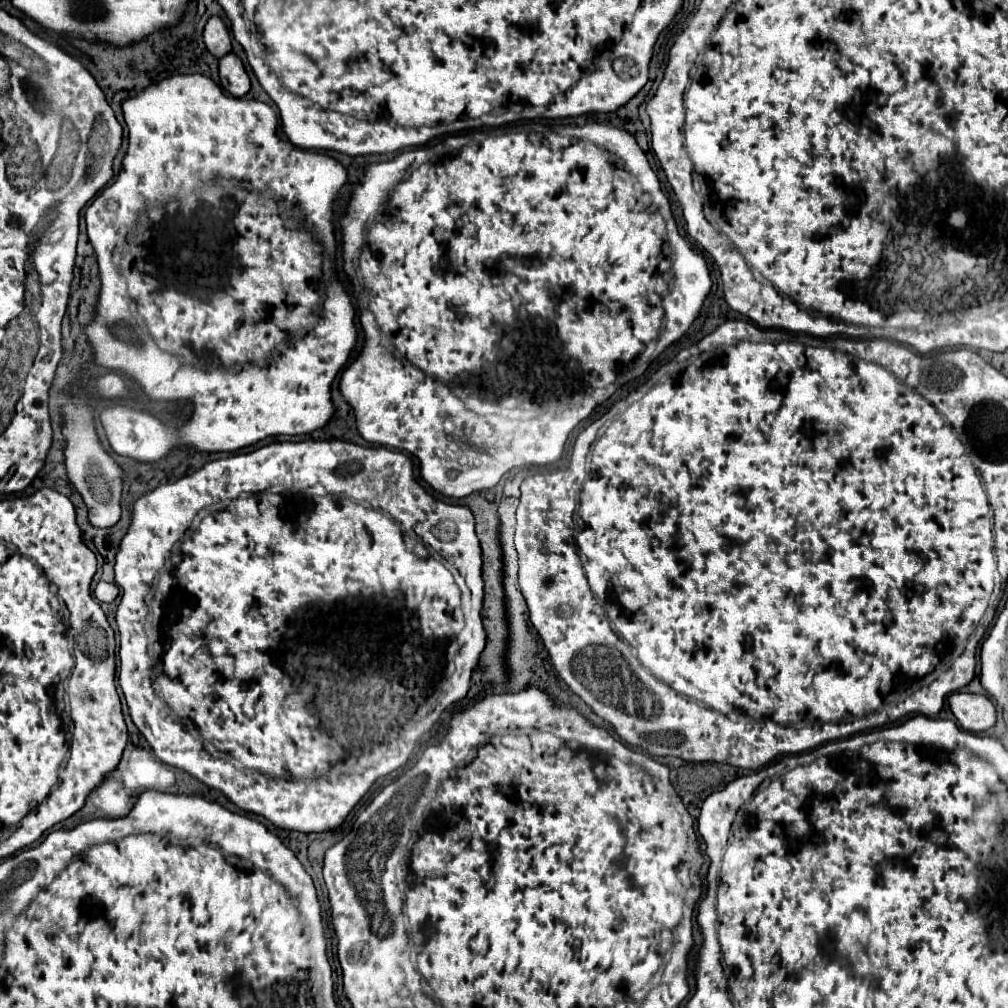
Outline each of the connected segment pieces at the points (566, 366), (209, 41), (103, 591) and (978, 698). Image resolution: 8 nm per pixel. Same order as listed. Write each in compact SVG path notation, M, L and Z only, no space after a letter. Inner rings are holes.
M599 122L588 123L582 127L571 125L571 128L562 128L560 130L562 136L552 130L554 128L546 128L542 124L532 126L532 128L512 126L510 130L508 128L480 128L480 130L460 134L460 136L448 136L442 144L436 144L432 148L418 148L418 150L402 152L394 160L372 164L372 166L368 166L362 182L356 186L354 196L348 206L348 214L342 218L342 230L346 232L346 244L344 244L346 272L350 274L352 264L354 264L354 242L358 236L354 232L366 232L366 246L362 246L360 262L358 262L362 280L364 280L364 296L368 300L368 308L374 312L376 324L380 322L378 324L380 334L382 332L392 334L392 344L406 362L402 364L400 360L394 360L394 356L390 356L390 352L386 352L386 348L382 348L382 342L380 342L380 336L376 330L364 330L366 332L364 352L360 352L360 356L344 370L342 380L340 380L340 392L356 412L358 432L362 434L364 440L368 440L372 444L380 444L380 446L398 448L398 450L404 450L404 452L416 456L420 462L420 476L436 492L450 496L450 498L464 498L476 490L488 490L488 488L496 486L498 480L502 478L502 474L506 474L514 466L544 466L544 464L550 464L550 460L558 462L562 458L564 444L566 444L570 430L592 412L588 408L586 400L592 400L592 404L596 404L594 402L596 398L590 396L588 390L610 386L622 372L626 372L630 368L634 368L634 374L640 376L662 350L666 350L670 344L686 334L690 324L698 316L702 302L712 286L705 259L678 234L676 222L670 212L668 198L662 194L660 182L658 182L656 174L652 172L644 152L638 148L634 136L630 136L624 130L618 130L618 127ZM608 310L610 310L610 316L606 316L606 324L600 324L600 314L606 314ZM494 364L506 364L506 396L504 398L502 398L502 372L494 372ZM570 368L576 370L576 374L580 374L580 378L584 376L584 394L580 392L570 397ZM455 429L463 429L464 435L461 440L473 446L475 431L475 447L485 451L487 447L494 446L495 456L488 452L468 452L468 454L456 456L452 450L438 450L438 448L448 446L446 436L453 434Z
M212 16L206 22L204 42L206 42L206 48L210 50L210 54L214 54L216 58L222 58L224 54L230 52L230 32L220 16Z
M98 582L94 588L94 594L100 602L112 602L118 596L118 586L108 584L108 582Z
M954 692L948 698L950 710L960 722L964 730L982 732L996 724L996 708L994 704L982 694L968 694L968 692Z

